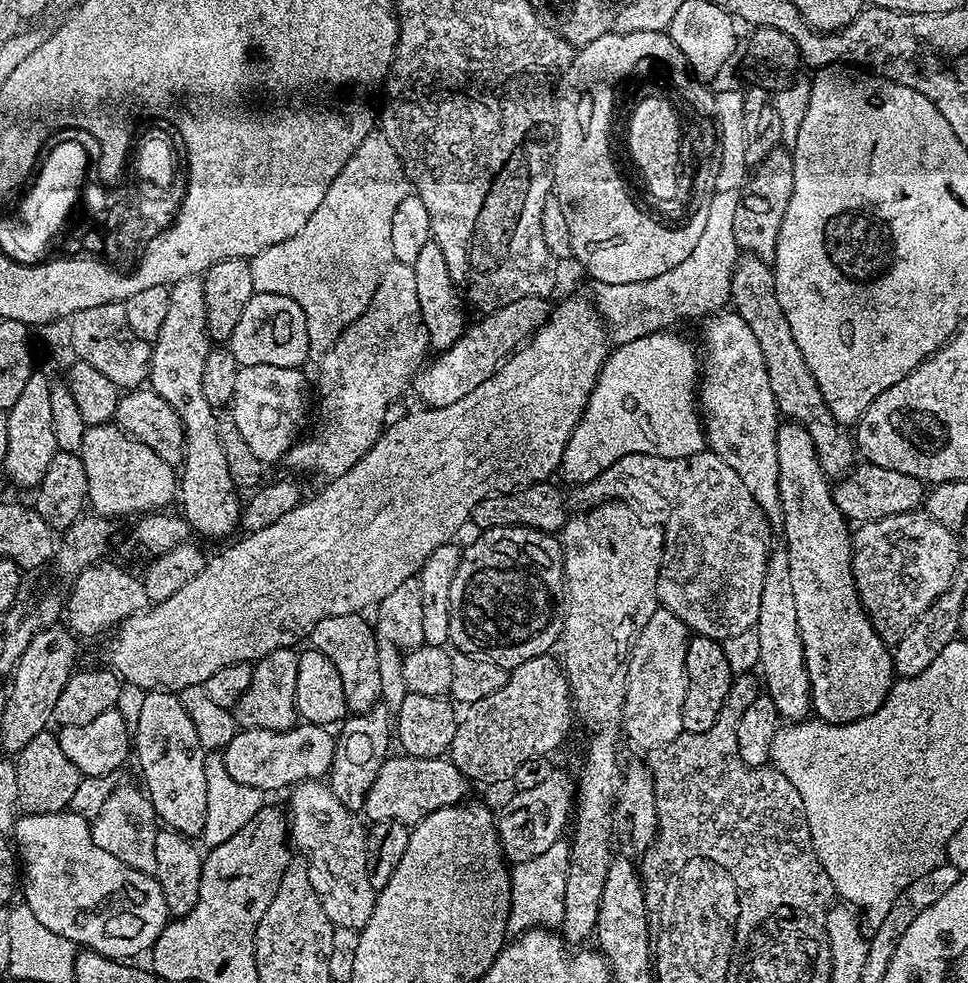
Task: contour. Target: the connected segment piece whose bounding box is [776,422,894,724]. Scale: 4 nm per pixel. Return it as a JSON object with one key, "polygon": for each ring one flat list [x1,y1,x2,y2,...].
{"polygon":[[791,422,781,423,776,430,776,450,778,452,778,501,779,515,784,515,784,552,788,555,788,569,786,575,790,582,790,590,794,594,794,610,796,611,796,622,798,624,798,634,802,642,804,651,804,665,806,674,810,682,810,698,812,699,811,711,815,719,826,724,849,724,858,718,866,718,882,706,882,702,888,696,888,691,894,683,894,669,892,666,892,653,889,645,874,630,870,618,864,613,864,607,860,604,860,595,856,593,856,585,852,583,852,538,850,535,849,521,845,520,844,515,838,510,836,503,832,500,832,488,826,481,826,477,820,470,820,463,816,457,816,451,812,445,810,434,800,424]]}

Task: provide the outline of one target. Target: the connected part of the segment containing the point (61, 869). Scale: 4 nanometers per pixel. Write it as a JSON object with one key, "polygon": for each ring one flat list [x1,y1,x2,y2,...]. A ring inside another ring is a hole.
{"polygon":[[65,810,54,814,21,815,14,829,15,847,22,861,22,900,34,910,34,918,54,935,71,940,77,946,109,956,111,960,127,961,149,951,162,930,170,922,166,898,155,875,139,872,106,854,92,837,89,821]]}

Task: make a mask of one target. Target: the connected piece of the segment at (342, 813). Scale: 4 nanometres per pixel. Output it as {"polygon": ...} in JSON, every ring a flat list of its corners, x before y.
{"polygon":[[305,780,304,783,295,785,291,789,292,795,292,812,290,808,290,836,300,848,308,848,308,856,306,855,306,863,308,865,308,873,312,879,314,890,319,894,322,906,326,910,326,914,332,919,332,923,336,925,337,929,344,930,344,928,356,928,355,930,363,930,368,925,370,918,376,909,376,898,378,895,377,889,372,887,372,868,370,867,370,848,368,852,368,832,364,829,365,821,361,819,357,813,351,812,346,806,342,806,342,802,338,802,338,798,332,792,331,787,327,783,320,780]]}

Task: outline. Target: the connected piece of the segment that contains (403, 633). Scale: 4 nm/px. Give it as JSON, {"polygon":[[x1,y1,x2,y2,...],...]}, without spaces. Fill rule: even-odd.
{"polygon":[[413,578,402,582,382,598,380,604,375,605,376,620,374,631,376,633,376,649,378,650,378,678,380,679,380,698,388,707,389,713,396,713,402,706,402,698,409,694,406,678,402,678,402,662,404,652,420,647,424,643,422,634,422,592,419,579]]}

